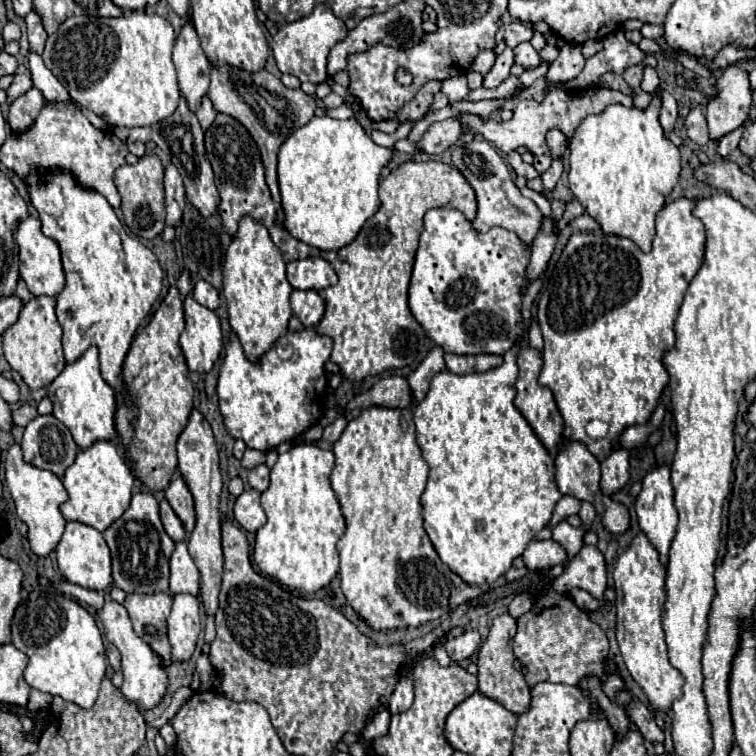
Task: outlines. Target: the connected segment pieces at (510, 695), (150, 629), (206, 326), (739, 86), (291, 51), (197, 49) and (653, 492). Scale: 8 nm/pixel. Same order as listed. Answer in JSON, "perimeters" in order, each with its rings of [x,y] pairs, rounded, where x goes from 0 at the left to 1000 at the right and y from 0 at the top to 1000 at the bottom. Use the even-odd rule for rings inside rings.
{"perimeters":[[[[665,812],[665,815],[657,815],[647,831],[647,841],[642,844],[642,849],[636,852],[634,857],[634,868],[631,868],[631,913],[660,929],[663,934],[668,934],[671,939],[676,942],[694,942],[694,937],[700,937],[700,907],[694,902],[694,894],[692,889],[681,886],[679,876],[681,876],[681,868],[679,868],[679,857],[673,854],[679,841],[681,841],[681,833],[684,833],[684,825],[681,820],[673,815],[673,812]]],[[[171,786],[163,799],[176,823],[176,833],[213,870],[213,881],[218,886],[229,878],[226,852],[221,847],[221,815],[226,810],[226,799],[229,794],[218,786],[208,788]]],[[[255,392],[245,394],[242,410],[245,410],[245,437],[237,444],[239,466],[247,476],[250,489],[276,492],[295,460],[290,421],[282,410],[255,397]]],[[[975,85],[956,93],[956,98],[948,103],[948,116],[948,127],[935,140],[940,185],[951,185],[954,180],[978,169],[988,159],[993,140],[991,98]]],[[[419,5],[414,11],[411,21],[403,21],[393,29],[380,29],[361,48],[358,66],[361,66],[361,74],[364,74],[366,90],[372,95],[382,95],[382,98],[393,101],[398,108],[425,111],[433,103],[430,87],[433,87],[435,63],[440,58],[446,58],[446,53],[454,53],[456,42],[459,42],[456,29],[451,24],[446,24],[433,5]]],[[[245,29],[229,63],[229,82],[234,90],[239,124],[250,132],[250,143],[261,146],[266,127],[276,119],[276,79],[263,58],[263,48],[253,29]]],[[[866,616],[851,635],[851,648],[843,656],[840,675],[845,683],[848,704],[856,709],[856,714],[864,720],[864,725],[872,730],[874,746],[882,751],[885,746],[885,722],[896,701],[896,675],[890,667],[890,646],[885,635],[885,619],[882,616]]]]}

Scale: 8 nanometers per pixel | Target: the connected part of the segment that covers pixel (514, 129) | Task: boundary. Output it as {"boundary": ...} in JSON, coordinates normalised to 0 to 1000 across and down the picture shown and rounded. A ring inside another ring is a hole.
{"boundary":[[[784,114],[784,116],[776,116],[776,119],[761,119],[761,122],[758,119],[729,119],[718,130],[718,135],[687,132],[684,143],[679,146],[679,156],[673,161],[639,159],[628,151],[612,151],[612,161],[618,164],[618,175],[636,177],[644,188],[655,190],[655,196],[660,196],[668,204],[684,198],[687,193],[694,193],[708,206],[713,206],[713,204],[729,206],[729,198],[724,193],[724,185],[721,185],[726,172],[731,172],[731,169],[742,172],[747,177],[750,188],[753,188],[761,177],[761,169],[771,161],[771,156],[782,153],[782,151],[795,151],[808,138],[837,140],[837,132],[835,132],[835,127],[829,127],[819,119],[808,119],[808,116],[798,116],[798,114]]]}

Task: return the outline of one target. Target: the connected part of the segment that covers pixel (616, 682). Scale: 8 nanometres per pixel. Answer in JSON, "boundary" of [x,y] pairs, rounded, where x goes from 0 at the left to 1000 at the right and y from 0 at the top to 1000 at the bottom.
{"boundary":[[[813,889],[813,892],[800,892],[800,899],[798,899],[798,913],[800,913],[800,918],[808,923],[816,913],[821,913],[827,907],[827,902],[824,902],[824,897]]]}

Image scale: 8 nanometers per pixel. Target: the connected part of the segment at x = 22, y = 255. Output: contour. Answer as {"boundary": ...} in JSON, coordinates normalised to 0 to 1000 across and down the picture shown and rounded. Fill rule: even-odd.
{"boundary":[[[36,288],[25,296],[20,317],[25,323],[25,365],[36,376],[44,392],[75,392],[86,378],[86,360],[81,349],[81,333],[70,317],[54,307],[52,288]]]}

